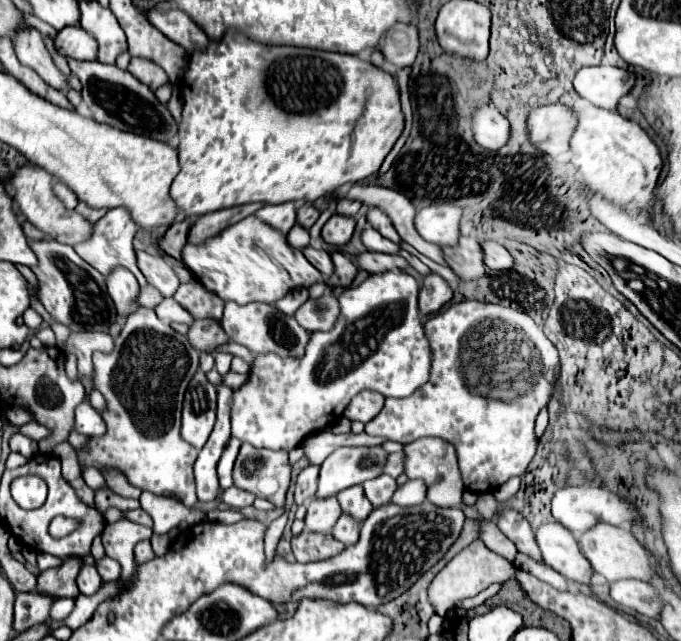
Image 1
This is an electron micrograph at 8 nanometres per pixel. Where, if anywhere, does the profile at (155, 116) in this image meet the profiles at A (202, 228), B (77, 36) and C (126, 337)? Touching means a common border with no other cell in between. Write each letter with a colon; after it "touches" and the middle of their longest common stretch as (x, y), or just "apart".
A: apart
B: touches (82, 60)
C: apart

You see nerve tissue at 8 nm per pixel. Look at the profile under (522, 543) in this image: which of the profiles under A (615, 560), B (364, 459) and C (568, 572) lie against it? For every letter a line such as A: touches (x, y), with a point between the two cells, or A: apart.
A: apart
B: apart
C: touches (539, 547)

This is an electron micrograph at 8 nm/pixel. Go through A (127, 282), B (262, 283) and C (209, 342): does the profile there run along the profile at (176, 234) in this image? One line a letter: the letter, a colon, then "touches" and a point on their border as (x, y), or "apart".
A: apart
B: touches (182, 251)
C: apart

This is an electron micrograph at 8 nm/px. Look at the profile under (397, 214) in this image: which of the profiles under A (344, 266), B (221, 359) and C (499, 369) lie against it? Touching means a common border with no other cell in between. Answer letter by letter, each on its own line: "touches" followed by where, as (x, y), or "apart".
A: apart
B: apart
C: apart

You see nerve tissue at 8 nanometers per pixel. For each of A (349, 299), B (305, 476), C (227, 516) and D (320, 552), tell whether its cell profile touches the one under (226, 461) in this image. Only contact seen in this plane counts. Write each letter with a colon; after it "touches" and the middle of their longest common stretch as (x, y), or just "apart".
A: touches (237, 437)
B: apart
C: apart
D: apart

